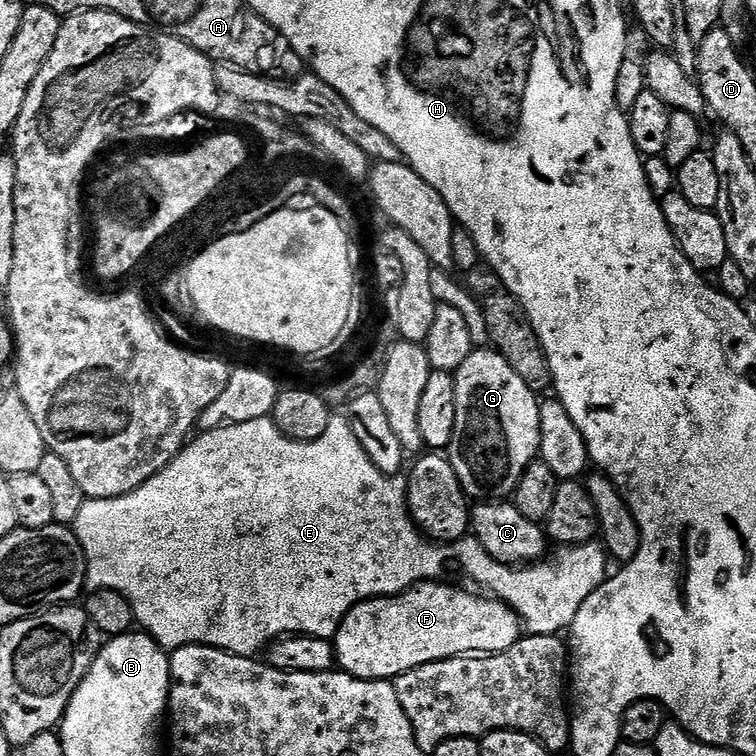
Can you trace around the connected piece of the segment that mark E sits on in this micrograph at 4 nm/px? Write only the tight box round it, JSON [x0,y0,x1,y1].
[74,414,610,658]

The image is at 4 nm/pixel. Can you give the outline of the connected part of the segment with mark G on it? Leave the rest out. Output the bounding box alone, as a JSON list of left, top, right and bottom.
[446,350,540,501]

